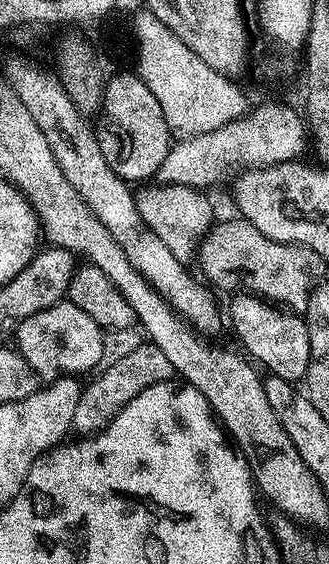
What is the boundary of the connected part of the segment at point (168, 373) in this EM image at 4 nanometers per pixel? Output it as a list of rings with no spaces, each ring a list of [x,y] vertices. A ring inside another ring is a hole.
[[[152,343],[144,344],[127,350],[118,361],[111,362],[109,366],[106,364],[96,374],[98,377],[82,388],[73,420],[76,432],[81,432],[81,435],[100,433],[109,426],[111,419],[115,419],[115,415],[119,415],[119,411],[123,411],[123,407],[127,407],[127,403],[131,403],[131,399],[135,399],[135,395],[139,395],[139,391],[147,391],[147,387],[155,383],[174,380],[175,374],[167,355],[163,355],[163,351],[159,351],[159,347]]]

